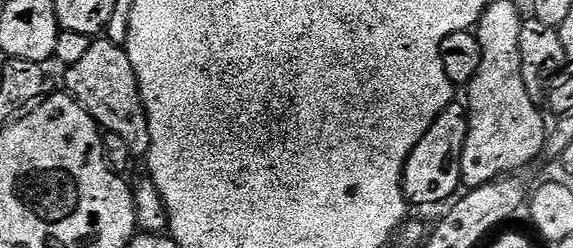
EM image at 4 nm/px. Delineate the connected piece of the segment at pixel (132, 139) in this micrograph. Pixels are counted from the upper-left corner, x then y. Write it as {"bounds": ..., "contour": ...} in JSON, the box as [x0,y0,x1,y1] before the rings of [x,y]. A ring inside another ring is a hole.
{"bounds":[65,39,150,158],"contour":[[[105,39],[91,40],[88,52],[79,62],[65,70],[65,92],[92,115],[99,130],[120,135],[124,143],[128,143],[131,158],[145,158],[150,150],[150,132],[148,131],[148,115],[142,102],[142,92],[136,79],[136,71],[132,67],[132,59],[128,59],[123,46]]]}

